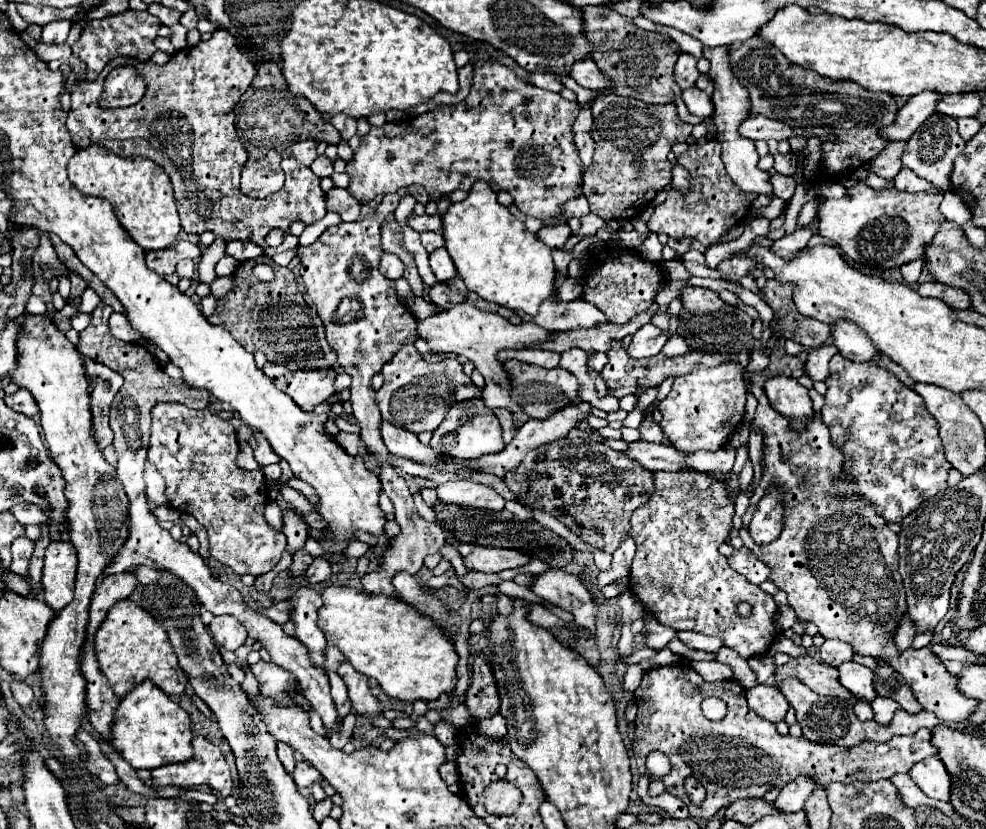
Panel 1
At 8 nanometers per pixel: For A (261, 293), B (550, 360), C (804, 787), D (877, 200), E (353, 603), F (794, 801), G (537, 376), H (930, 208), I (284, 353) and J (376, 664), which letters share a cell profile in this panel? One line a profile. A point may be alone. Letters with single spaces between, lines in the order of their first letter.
A I
B
C F
D H
E J
G

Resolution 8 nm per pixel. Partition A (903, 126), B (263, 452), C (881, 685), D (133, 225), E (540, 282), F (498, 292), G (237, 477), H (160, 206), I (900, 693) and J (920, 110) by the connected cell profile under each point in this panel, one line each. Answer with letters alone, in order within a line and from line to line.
A J
B
C I
D H
E F
G

